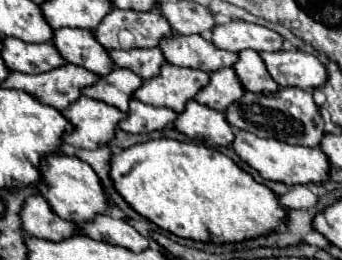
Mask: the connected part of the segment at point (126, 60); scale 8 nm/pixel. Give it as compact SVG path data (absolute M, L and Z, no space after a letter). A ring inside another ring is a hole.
M157 48L109 50L109 56L115 66L127 68L127 70L135 72L137 76L141 76L143 80L153 78L153 74L157 74L157 70L161 70L161 62L165 62L165 58L161 58L161 50L157 50Z

